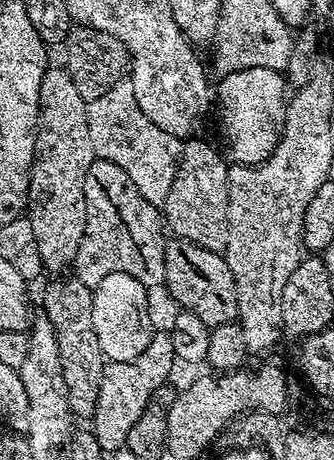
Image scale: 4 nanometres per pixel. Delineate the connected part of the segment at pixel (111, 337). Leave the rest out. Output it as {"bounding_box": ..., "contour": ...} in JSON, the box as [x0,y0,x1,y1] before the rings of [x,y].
{"bounding_box":[91,274,153,362],"contour":[[[109,274],[101,279],[91,294],[93,299],[93,331],[97,331],[97,343],[101,343],[101,351],[108,362],[132,361],[137,355],[144,353],[151,342],[153,326],[151,317],[147,314],[148,286],[142,284],[137,278],[129,274]]]}

